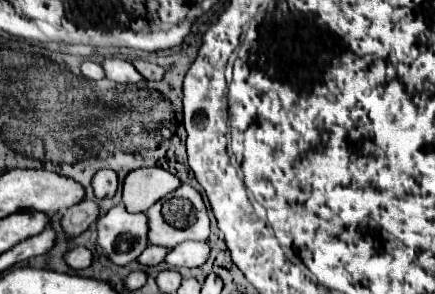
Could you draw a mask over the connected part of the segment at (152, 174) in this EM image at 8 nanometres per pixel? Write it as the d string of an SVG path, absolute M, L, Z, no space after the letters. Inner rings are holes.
M158 167L134 169L124 177L122 203L128 213L144 213L158 199L178 189L182 183L172 173Z

